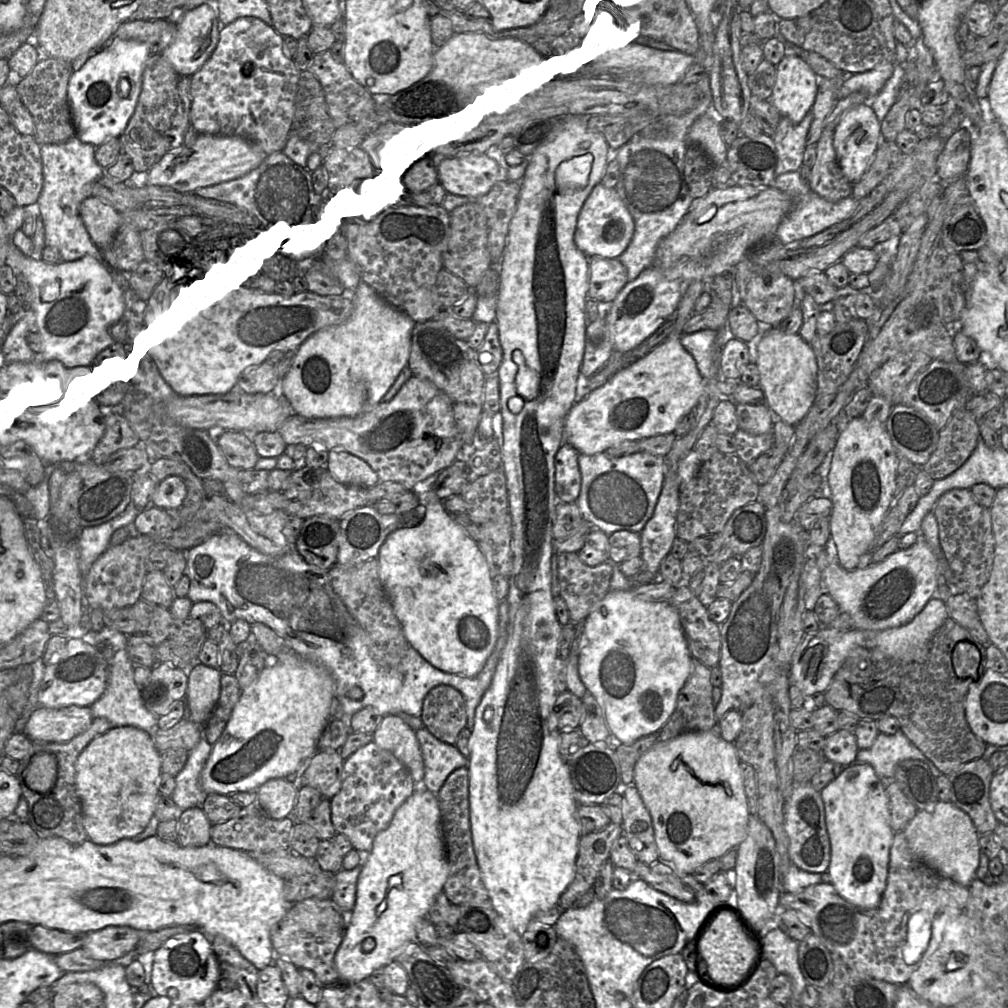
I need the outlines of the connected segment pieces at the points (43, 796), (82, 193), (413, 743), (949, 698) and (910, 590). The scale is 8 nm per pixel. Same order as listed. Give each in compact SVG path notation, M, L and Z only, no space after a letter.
M95 717L87 730L66 743L39 743L30 749L28 756L33 757L39 752L47 752L54 755L57 760L57 780L53 788L47 793L37 793L29 789L24 778L25 768L20 768L20 771L17 771L21 795L28 804L27 822L40 837L59 837L71 844L80 844L87 839L83 825L82 804L76 788L75 763L82 750L94 738L112 727L106 718Z
M76 136L58 144L40 146L42 158L43 187L38 201L39 216L45 229L45 245L57 248L62 262L73 262L83 257L91 257L107 271L120 291L128 291L130 278L123 276L115 265L109 263L90 239L80 217L82 203L91 196L94 184L107 177L95 160L96 147L84 143Z
M385 715L375 729L373 740L380 748L390 751L411 773L415 784L424 778L424 762L415 731L398 715Z
M948 617L933 635L926 660L923 662L899 662L885 657L879 651L856 647L849 652L825 691L826 703L837 710L851 711L861 719L877 721L886 716L895 717L899 721L900 730L907 738L936 765L942 774L949 775L965 763L981 758L987 746L973 733L965 717L965 698L975 680L961 679L954 671L952 653L958 642L969 642L977 647L971 633Z
M923 538L906 550L897 550L882 562L860 567L853 571L844 569L839 562L830 562L823 550L818 556L818 567L821 571L823 590L837 602L839 609L847 612L853 622L853 628L869 631L880 631L895 628L909 623L919 614L938 589L938 556Z

